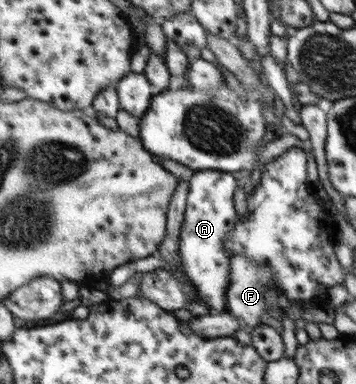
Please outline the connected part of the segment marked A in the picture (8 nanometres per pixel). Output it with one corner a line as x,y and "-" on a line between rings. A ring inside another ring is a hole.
197,170
191,178
186,199
184,220
179,236
180,266
184,274
198,289
198,296
213,312
222,312
227,307
225,292
229,285
230,255
224,247
226,235
234,230
237,219
233,195
237,183
231,172

